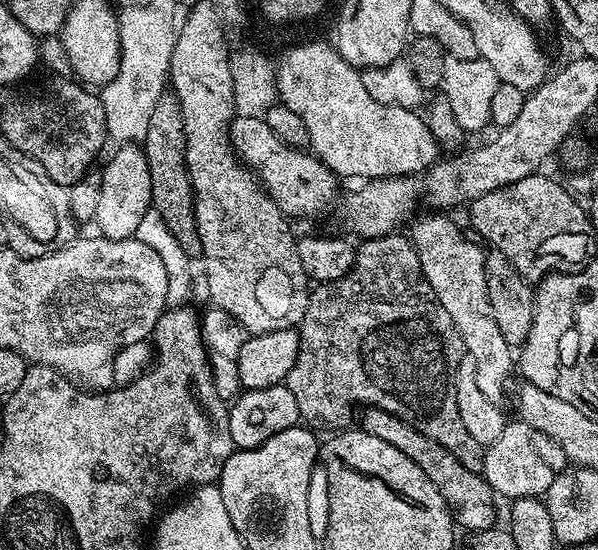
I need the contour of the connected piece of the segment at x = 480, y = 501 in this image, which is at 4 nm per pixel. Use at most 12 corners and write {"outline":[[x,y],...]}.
{"outline":[[369,406],[361,431],[408,454],[459,529],[495,527],[496,493],[440,442]]}

